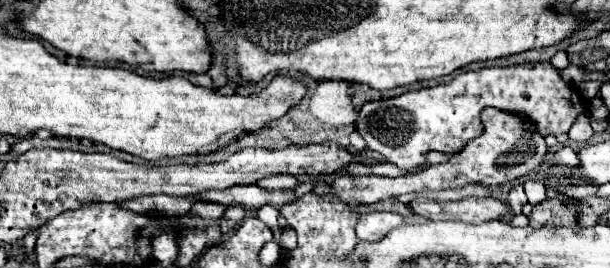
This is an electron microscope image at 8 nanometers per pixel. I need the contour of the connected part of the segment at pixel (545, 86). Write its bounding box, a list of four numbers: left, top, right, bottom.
[354,62,588,170]

